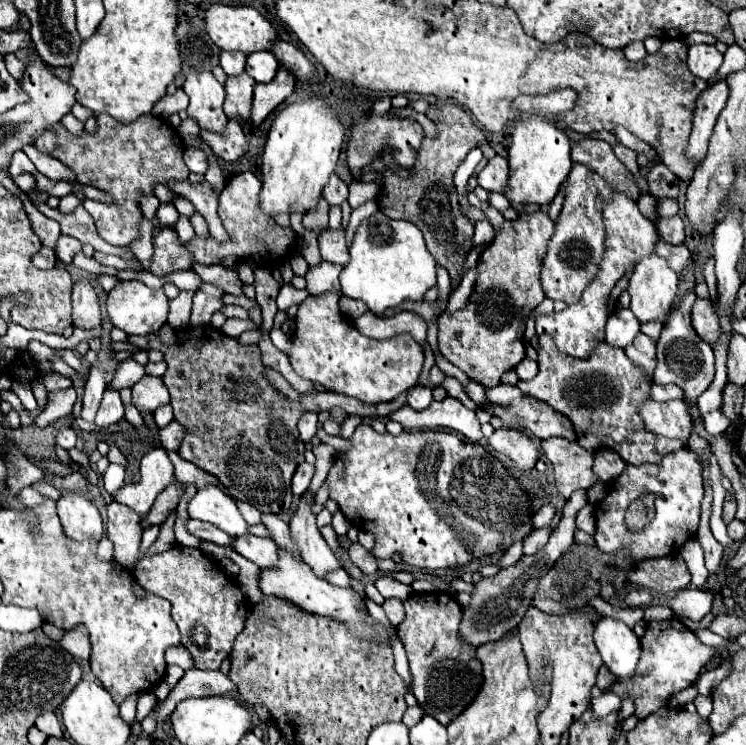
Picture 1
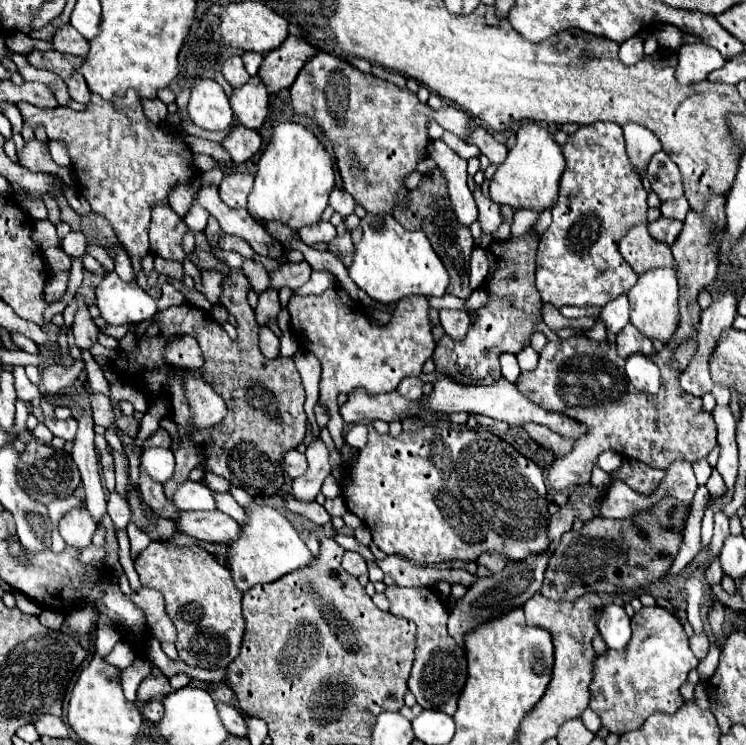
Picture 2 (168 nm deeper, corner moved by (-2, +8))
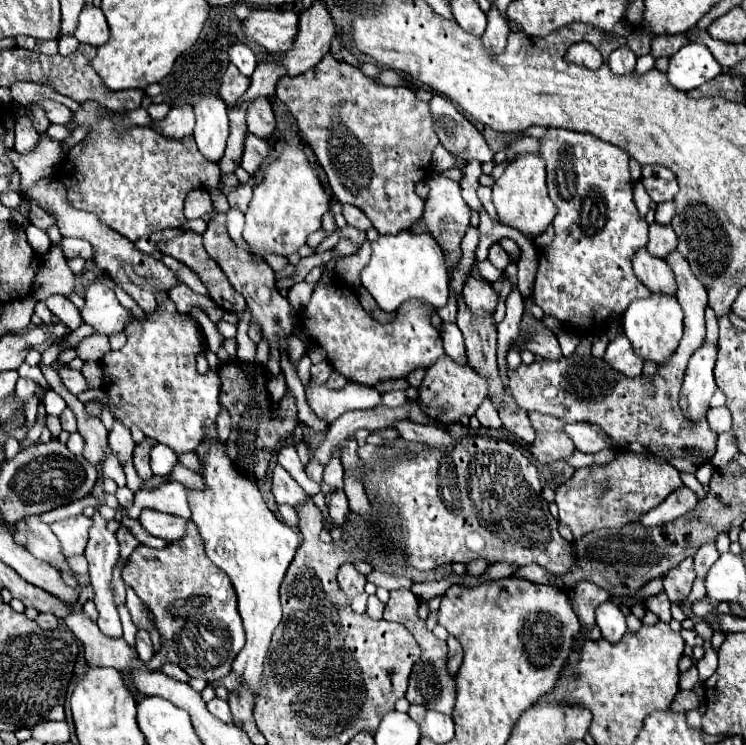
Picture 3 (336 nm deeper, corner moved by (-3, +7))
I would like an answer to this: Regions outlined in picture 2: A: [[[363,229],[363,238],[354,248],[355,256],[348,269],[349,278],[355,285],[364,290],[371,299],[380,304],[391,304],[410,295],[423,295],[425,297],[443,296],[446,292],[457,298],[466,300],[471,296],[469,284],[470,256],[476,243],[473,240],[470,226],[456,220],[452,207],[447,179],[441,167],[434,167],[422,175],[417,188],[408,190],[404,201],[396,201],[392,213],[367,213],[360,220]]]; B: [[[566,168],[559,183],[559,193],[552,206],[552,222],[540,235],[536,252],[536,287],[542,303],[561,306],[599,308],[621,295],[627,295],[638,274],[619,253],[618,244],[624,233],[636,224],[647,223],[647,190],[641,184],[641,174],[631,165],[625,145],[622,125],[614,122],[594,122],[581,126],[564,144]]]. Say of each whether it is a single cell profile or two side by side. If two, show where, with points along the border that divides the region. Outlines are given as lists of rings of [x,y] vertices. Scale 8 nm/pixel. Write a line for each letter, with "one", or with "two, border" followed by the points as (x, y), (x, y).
A: two, border (392, 213), (407, 229), (419, 229), (425, 234), (449, 276), (446, 291)
B: one

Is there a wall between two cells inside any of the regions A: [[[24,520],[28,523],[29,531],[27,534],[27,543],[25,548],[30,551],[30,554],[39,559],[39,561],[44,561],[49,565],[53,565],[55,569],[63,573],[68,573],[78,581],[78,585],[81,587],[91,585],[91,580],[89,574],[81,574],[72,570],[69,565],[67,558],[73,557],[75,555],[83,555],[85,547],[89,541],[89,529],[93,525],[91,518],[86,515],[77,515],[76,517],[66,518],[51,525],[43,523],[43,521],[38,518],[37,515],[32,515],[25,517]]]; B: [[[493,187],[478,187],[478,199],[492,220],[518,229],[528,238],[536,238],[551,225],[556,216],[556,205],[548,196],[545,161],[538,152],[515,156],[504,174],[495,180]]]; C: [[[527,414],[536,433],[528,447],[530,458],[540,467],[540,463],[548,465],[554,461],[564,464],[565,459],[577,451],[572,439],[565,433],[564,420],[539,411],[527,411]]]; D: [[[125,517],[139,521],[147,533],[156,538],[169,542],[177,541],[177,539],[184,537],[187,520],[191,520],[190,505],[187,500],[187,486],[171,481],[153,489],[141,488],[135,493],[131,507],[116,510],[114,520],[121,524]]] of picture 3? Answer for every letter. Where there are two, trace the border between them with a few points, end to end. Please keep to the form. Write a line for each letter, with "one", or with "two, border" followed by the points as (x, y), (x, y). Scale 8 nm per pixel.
A: two, border (50, 525), (49, 529), (59, 541), (61, 551), (67, 557)
B: two, border (491, 187), (490, 198), (497, 219)
C: one
D: two, border (137, 519), (136, 517), (144, 508), (151, 508), (159, 512), (182, 517), (186, 520)

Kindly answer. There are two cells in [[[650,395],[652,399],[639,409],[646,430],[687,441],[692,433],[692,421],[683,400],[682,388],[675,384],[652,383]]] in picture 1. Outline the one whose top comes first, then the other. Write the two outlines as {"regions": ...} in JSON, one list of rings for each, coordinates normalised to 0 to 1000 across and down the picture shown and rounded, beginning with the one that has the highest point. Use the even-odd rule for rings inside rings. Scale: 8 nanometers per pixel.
{"regions":[[[[874,514],[871,530],[874,537],[881,540],[897,540],[898,537],[916,537],[917,525],[905,515],[883,517]]],[[[871,536],[858,545],[857,556],[870,580],[914,592],[921,592],[928,581],[928,565],[917,537],[881,540]]]]}

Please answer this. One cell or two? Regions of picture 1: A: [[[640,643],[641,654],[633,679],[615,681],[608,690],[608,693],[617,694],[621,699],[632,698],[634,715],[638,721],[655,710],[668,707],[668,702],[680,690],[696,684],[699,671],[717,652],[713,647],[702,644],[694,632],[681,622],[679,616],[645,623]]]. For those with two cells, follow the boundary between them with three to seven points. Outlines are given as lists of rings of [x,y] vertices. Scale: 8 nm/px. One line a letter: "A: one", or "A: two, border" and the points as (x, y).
A: one

